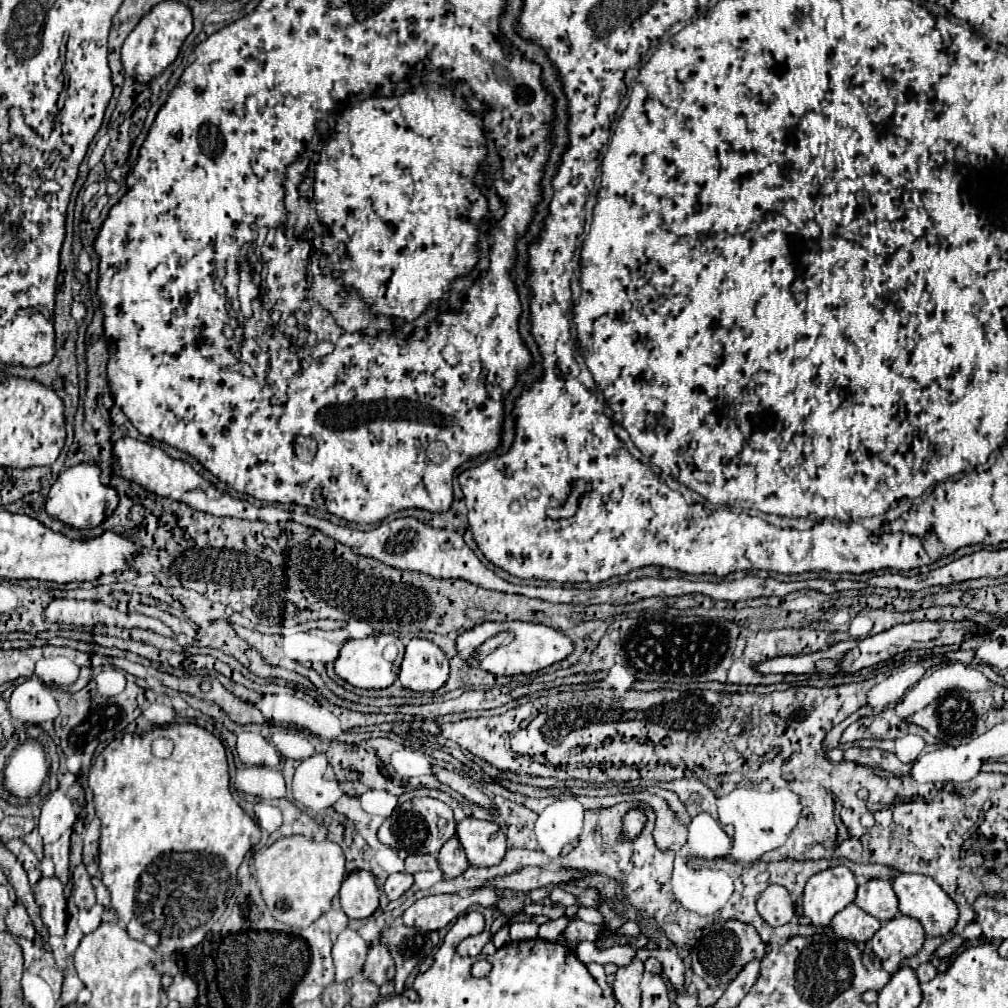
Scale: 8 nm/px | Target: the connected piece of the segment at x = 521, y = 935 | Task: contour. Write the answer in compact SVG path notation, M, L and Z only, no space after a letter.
M519 921L519 923L513 923L511 925L511 939L513 941L523 941L523 939L535 939L537 937L537 925L535 923L523 923L523 921Z

